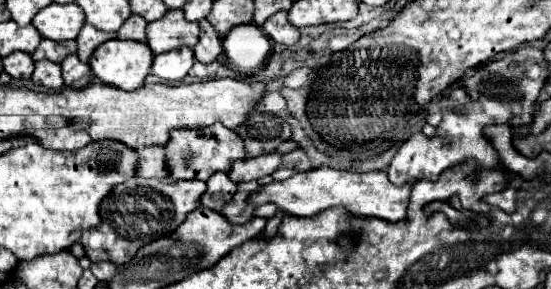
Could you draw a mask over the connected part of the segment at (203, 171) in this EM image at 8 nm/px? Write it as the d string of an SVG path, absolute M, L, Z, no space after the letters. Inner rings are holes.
M213 123L205 129L179 129L171 133L167 149L167 165L171 165L173 179L201 179L207 181L213 173L223 171L229 173L231 163L237 159L245 159L245 141L223 123Z

